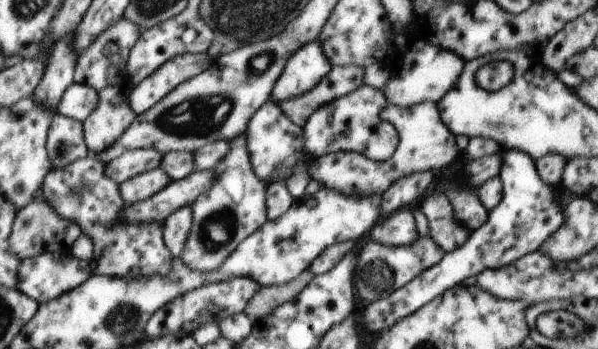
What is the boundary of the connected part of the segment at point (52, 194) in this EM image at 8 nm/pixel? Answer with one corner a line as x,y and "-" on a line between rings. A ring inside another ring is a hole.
93,153
64,167
51,165
42,181
43,199
60,217
74,221
82,233
90,237
95,249
95,257
89,262
92,276
122,277
126,281
138,281
140,277
150,275
166,277
174,259
163,243
162,222
122,223
120,217
126,203
120,195
119,184
104,175
104,165

